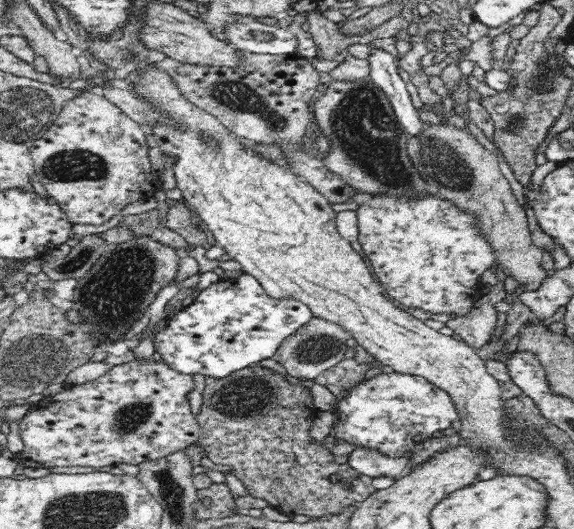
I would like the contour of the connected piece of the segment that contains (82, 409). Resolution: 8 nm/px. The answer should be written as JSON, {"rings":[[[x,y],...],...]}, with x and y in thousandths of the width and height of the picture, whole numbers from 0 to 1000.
{"rings":[[[233,681],[199,690],[162,720],[117,730],[94,749],[77,750],[57,764],[42,790],[33,794],[33,817],[42,853],[28,868],[42,883],[92,885],[143,881],[176,885],[209,875],[244,879],[282,864],[293,864],[338,841],[348,826],[348,803],[341,784],[331,777],[324,747],[338,737],[333,707],[314,707],[300,699],[287,681],[251,684]]]}

